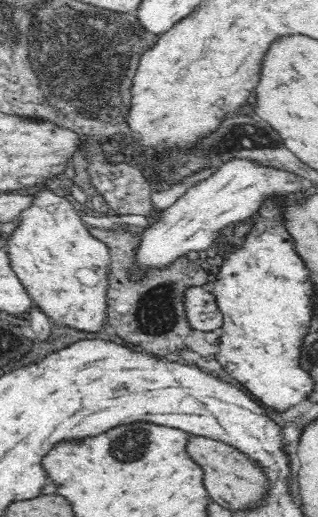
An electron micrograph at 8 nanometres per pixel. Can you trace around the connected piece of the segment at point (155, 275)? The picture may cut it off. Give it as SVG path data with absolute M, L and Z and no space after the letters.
M123 225L107 228L89 226L91 237L101 241L110 250L112 262L109 270L109 288L107 300L107 327L113 328L115 334L127 344L141 346L143 350L155 356L175 354L187 348L187 336L195 334L195 329L187 321L185 294L195 286L206 287L208 269L187 258L187 253L179 255L162 267L145 267L142 277L133 277L136 250L142 240L142 230Z

